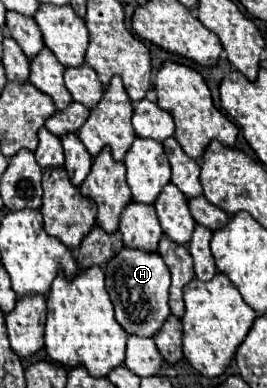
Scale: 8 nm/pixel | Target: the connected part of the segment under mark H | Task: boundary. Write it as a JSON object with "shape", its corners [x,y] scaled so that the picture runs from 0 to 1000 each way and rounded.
{"shape":[[[457,639],[449,655],[427,660],[397,686],[397,747],[427,784],[434,825],[472,851],[472,861],[569,871],[607,845],[607,835],[637,814],[629,742],[637,701],[599,655]]]}

